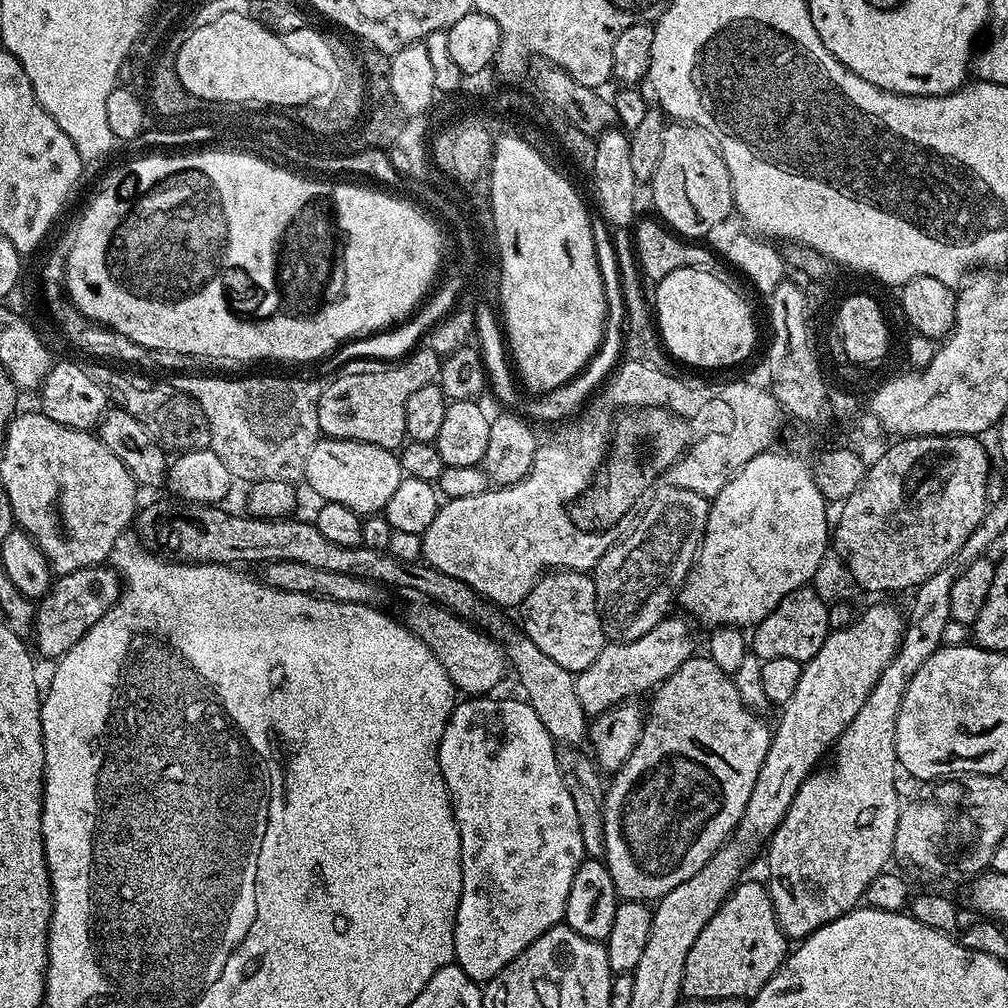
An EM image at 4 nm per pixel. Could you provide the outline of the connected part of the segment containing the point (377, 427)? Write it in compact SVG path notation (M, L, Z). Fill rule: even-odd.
M417 346L398 360L354 360L323 385L318 402L318 426L325 437L357 440L399 449L405 443L406 402L410 394L433 383L440 375L442 356L431 346Z

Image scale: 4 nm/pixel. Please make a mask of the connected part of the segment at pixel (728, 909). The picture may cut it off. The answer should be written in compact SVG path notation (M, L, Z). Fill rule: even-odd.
M747 880L737 884L710 922L706 922L702 934L694 938L684 967L685 997L693 1000L751 998L783 964L790 944L776 920L768 889L761 881L759 884Z

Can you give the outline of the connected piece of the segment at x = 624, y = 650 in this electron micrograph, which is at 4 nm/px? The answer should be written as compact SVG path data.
M672 614L660 620L654 630L642 634L637 640L605 643L598 658L594 658L586 670L575 673L578 702L582 702L585 716L597 716L616 704L631 701L639 692L655 689L661 680L670 678L682 662L693 656L697 651L696 636L692 633L694 624L691 619L680 616Z

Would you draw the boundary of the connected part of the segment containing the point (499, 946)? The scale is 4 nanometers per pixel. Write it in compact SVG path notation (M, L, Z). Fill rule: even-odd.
M464 698L456 705L446 722L446 730L438 746L438 762L444 785L448 788L448 796L452 800L452 813L460 835L460 861L462 862L462 894L456 911L454 926L455 963L460 965L471 980L487 982L492 980L505 968L530 942L534 942L546 930L561 923L566 910L566 898L570 894L570 882L574 882L574 870L586 859L584 855L584 839L582 830L578 830L578 814L574 810L574 802L570 799L570 790L566 790L566 782L562 782L562 774L556 761L557 745L546 730L542 718L528 704L527 699L520 700L488 700L492 698Z

